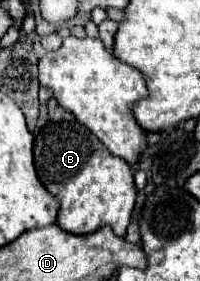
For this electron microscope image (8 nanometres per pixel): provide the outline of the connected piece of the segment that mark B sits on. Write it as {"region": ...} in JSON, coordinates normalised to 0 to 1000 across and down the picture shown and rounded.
{"region":[[[380,431],[240,438],[220,459],[180,473],[170,573],[180,573],[190,637],[240,673],[240,687],[260,687],[300,715],[300,744],[280,772],[280,801],[300,815],[370,836],[430,836],[540,801],[590,843],[630,843],[630,815],[680,730],[680,665],[670,665],[660,601],[610,559],[570,559],[420,445],[390,445]]]}

